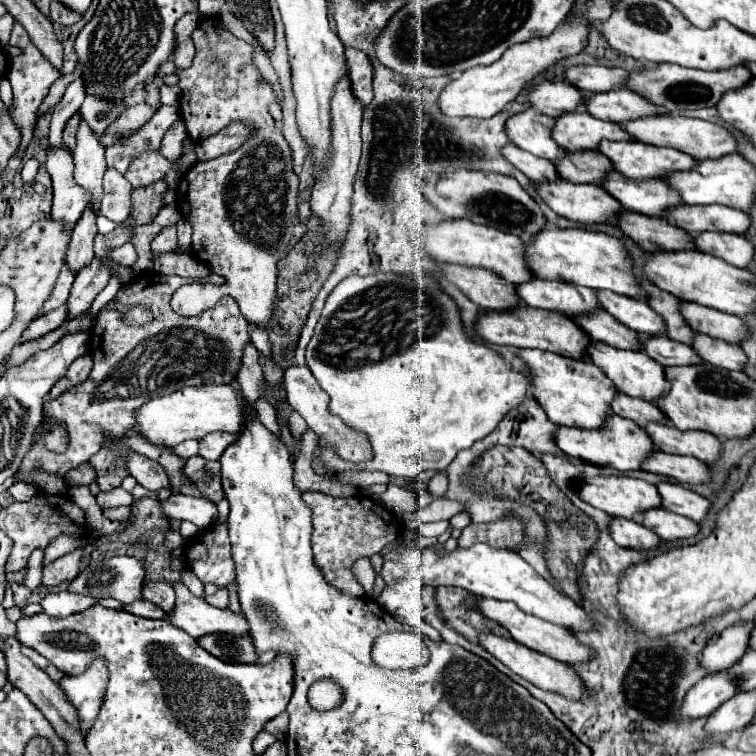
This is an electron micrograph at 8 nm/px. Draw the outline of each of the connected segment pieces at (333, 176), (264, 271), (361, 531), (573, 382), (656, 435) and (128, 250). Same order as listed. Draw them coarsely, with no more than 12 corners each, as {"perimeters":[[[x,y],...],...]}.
{"perimeters":[[[348,75],[330,103],[332,163],[314,185],[324,249],[346,239],[362,107]],[[202,19],[174,71],[188,135],[256,125],[184,173],[190,251],[266,329],[308,233],[250,43]],[[302,495],[314,563],[332,587],[362,597],[352,563],[398,539],[370,497]],[[516,349],[556,425],[606,429],[616,385],[590,361]],[[648,423],[660,451],[716,463],[722,441],[704,431]],[[132,243],[108,253],[114,265],[132,265],[138,255]]]}

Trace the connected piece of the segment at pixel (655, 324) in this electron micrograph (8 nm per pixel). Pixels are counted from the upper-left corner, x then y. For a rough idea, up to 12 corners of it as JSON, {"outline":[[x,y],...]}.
{"outline":[[596,291],[602,307],[640,335],[664,335],[664,319],[638,301]]}

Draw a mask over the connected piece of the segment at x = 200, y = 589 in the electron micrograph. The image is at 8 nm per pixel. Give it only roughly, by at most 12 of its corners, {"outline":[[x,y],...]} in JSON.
{"outline":[[182,569],[182,583],[194,595],[204,595],[204,583]]}

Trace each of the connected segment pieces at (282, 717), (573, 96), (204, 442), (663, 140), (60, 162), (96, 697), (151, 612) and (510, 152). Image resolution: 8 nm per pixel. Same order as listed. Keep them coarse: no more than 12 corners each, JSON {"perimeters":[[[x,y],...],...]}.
{"perimeters":[[[280,713],[266,727],[276,739],[288,733],[288,713]],[[542,81],[530,105],[558,119],[584,105],[584,91],[572,83]],[[208,433],[200,439],[200,455],[218,461],[236,441],[230,433]],[[682,115],[620,123],[636,141],[698,161],[738,151],[722,125]],[[50,149],[52,219],[72,229],[88,205],[70,151]],[[100,659],[60,687],[80,713],[82,735],[100,711],[108,671]],[[134,601],[126,611],[148,619],[166,619],[152,601]],[[516,145],[504,157],[534,183],[560,179],[548,159],[540,159]]]}

